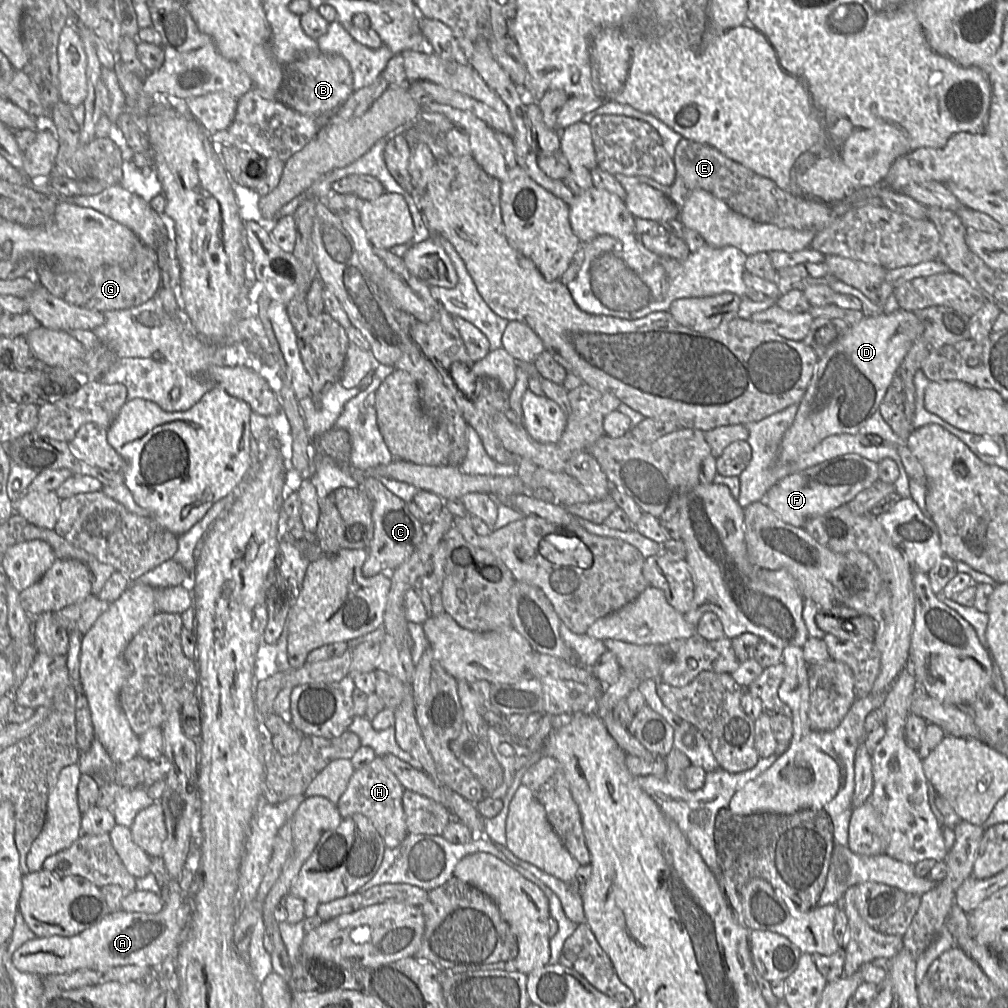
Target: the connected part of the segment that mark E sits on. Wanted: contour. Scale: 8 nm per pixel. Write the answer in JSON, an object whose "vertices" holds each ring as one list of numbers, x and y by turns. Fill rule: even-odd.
{"vertices":[[682,138,672,159,676,177,670,185,668,197,680,211,692,190,704,189,726,202,735,212,753,221,774,224,780,228,813,229,819,232,838,217,830,207,781,189,773,180,728,158,709,144]]}

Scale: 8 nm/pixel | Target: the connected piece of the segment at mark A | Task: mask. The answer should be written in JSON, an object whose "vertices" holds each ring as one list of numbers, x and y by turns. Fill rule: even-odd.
{"vertices":[[180,889,169,891,168,901,156,914,118,911,71,937,36,937,13,953,12,963,21,972,41,977,68,974,81,969,99,971,125,965,159,967,167,956,175,955,178,949,179,938,185,927,183,894]]}

